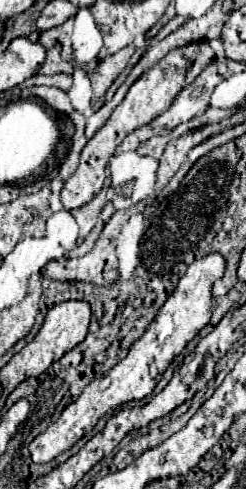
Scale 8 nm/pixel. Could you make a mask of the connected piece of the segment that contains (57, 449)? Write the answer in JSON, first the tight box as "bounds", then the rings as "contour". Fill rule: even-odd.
{"bounds":[29,253,225,463],"contour":[[[209,253],[203,259],[191,263],[187,273],[179,279],[177,289],[165,301],[165,305],[159,309],[159,313],[155,315],[155,319],[151,321],[151,325],[147,327],[143,337],[137,339],[131,345],[127,357],[123,361],[119,361],[109,371],[109,375],[105,375],[107,383],[103,379],[91,381],[83,389],[79,399],[73,401],[71,405],[67,405],[63,409],[61,417],[31,441],[31,445],[29,445],[31,459],[35,463],[53,461],[57,455],[69,451],[85,433],[89,433],[105,413],[109,413],[111,409],[115,409],[127,401],[139,401],[139,399],[147,397],[155,389],[155,385],[159,383],[161,375],[171,365],[171,361],[185,349],[185,345],[203,327],[207,327],[207,323],[211,319],[211,287],[217,277],[223,277],[223,273],[225,273],[225,259],[219,253]]]}

